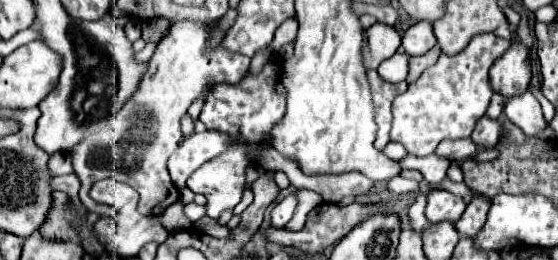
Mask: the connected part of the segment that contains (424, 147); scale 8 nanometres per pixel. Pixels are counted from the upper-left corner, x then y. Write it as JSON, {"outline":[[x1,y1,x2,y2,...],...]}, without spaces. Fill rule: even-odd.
{"outline":[[478,34,460,54,442,54,438,62,430,66,416,82,408,84,408,90,404,94,396,96,392,104,392,142,404,144,404,148,414,156,428,156,446,138,468,138,478,118,486,114,486,108,494,94,488,70,500,52,504,52,508,46,508,40,502,40,494,34]]}

